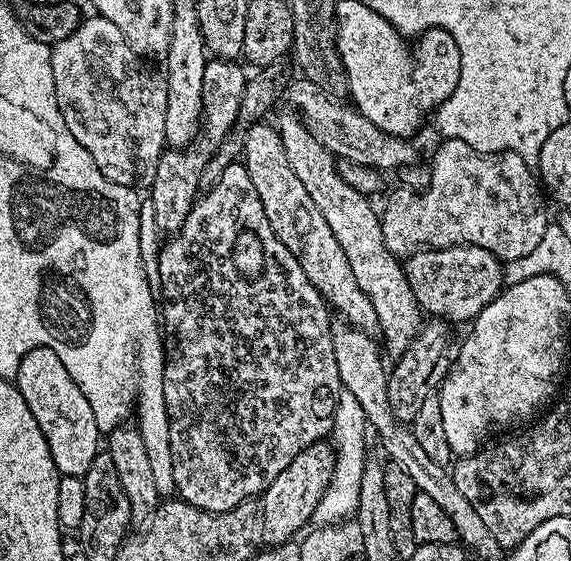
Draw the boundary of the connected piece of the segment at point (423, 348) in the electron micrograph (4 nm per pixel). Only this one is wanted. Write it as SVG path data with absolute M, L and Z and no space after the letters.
M427 319L419 334L412 339L409 347L398 354L395 366L390 366L387 375L387 390L389 391L389 407L393 407L393 415L398 421L414 423L417 413L425 399L436 396L449 372L449 357L447 361L447 344L451 341L452 326L442 319Z

